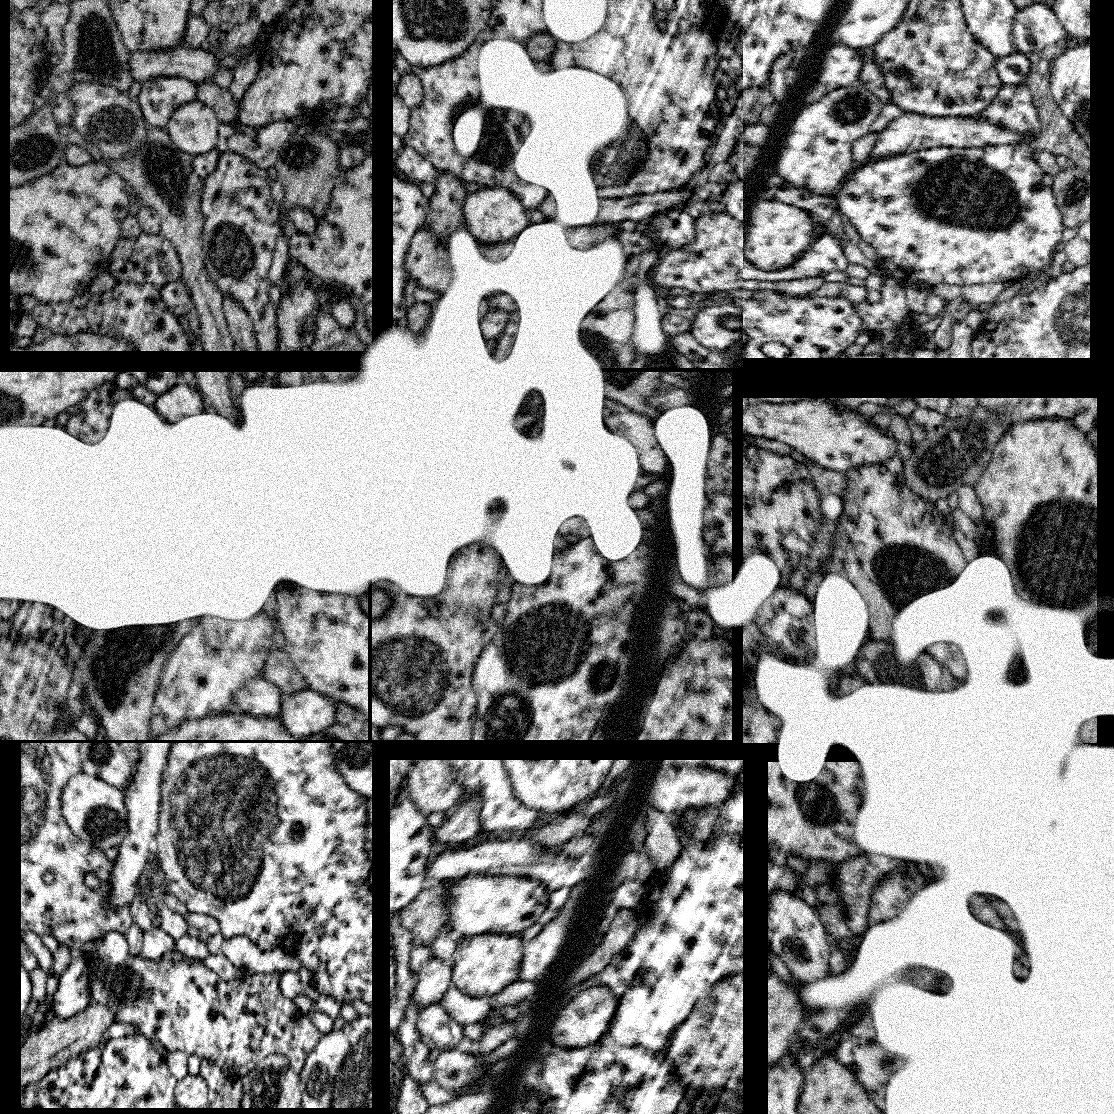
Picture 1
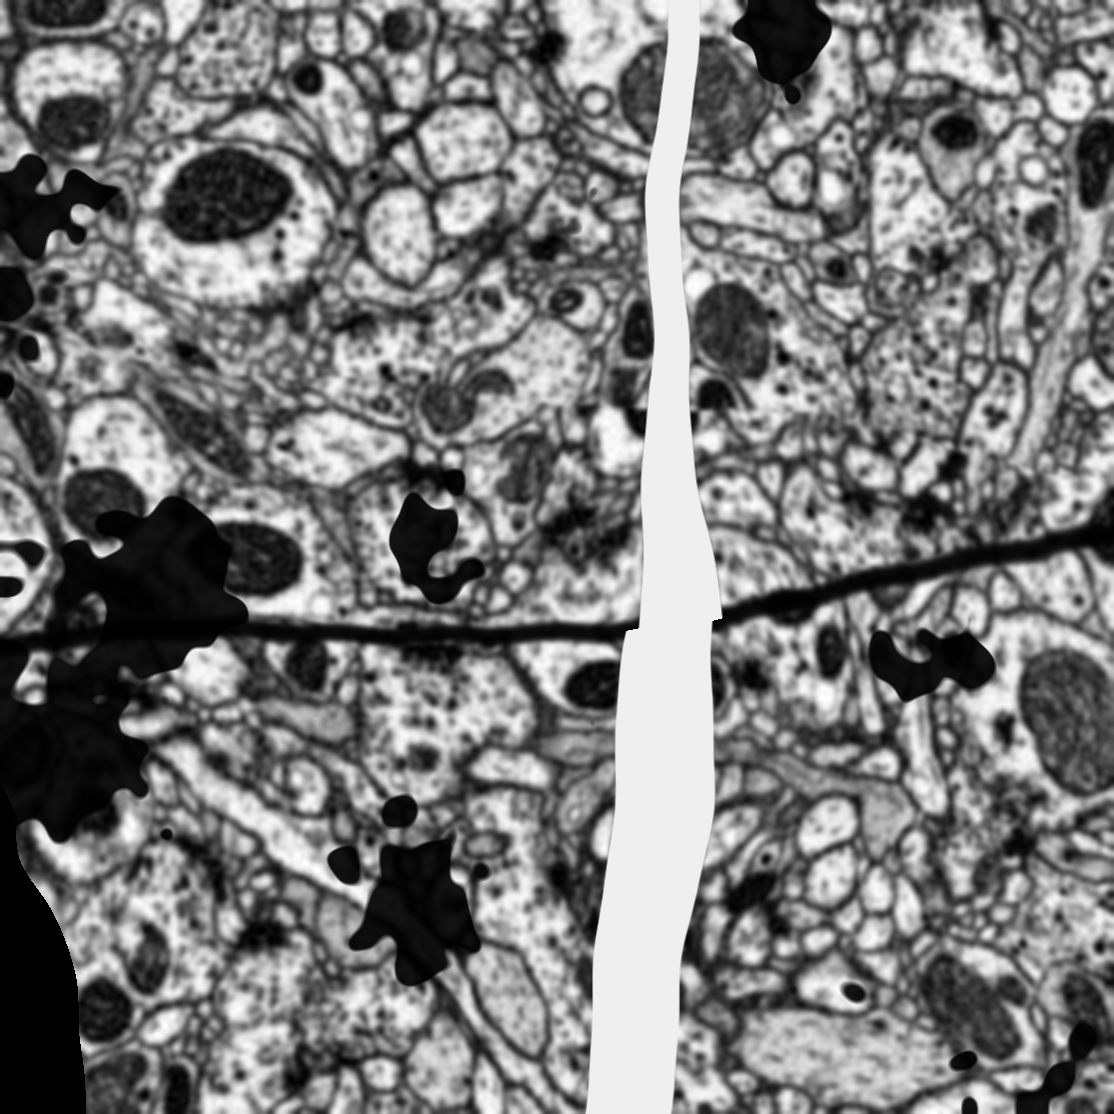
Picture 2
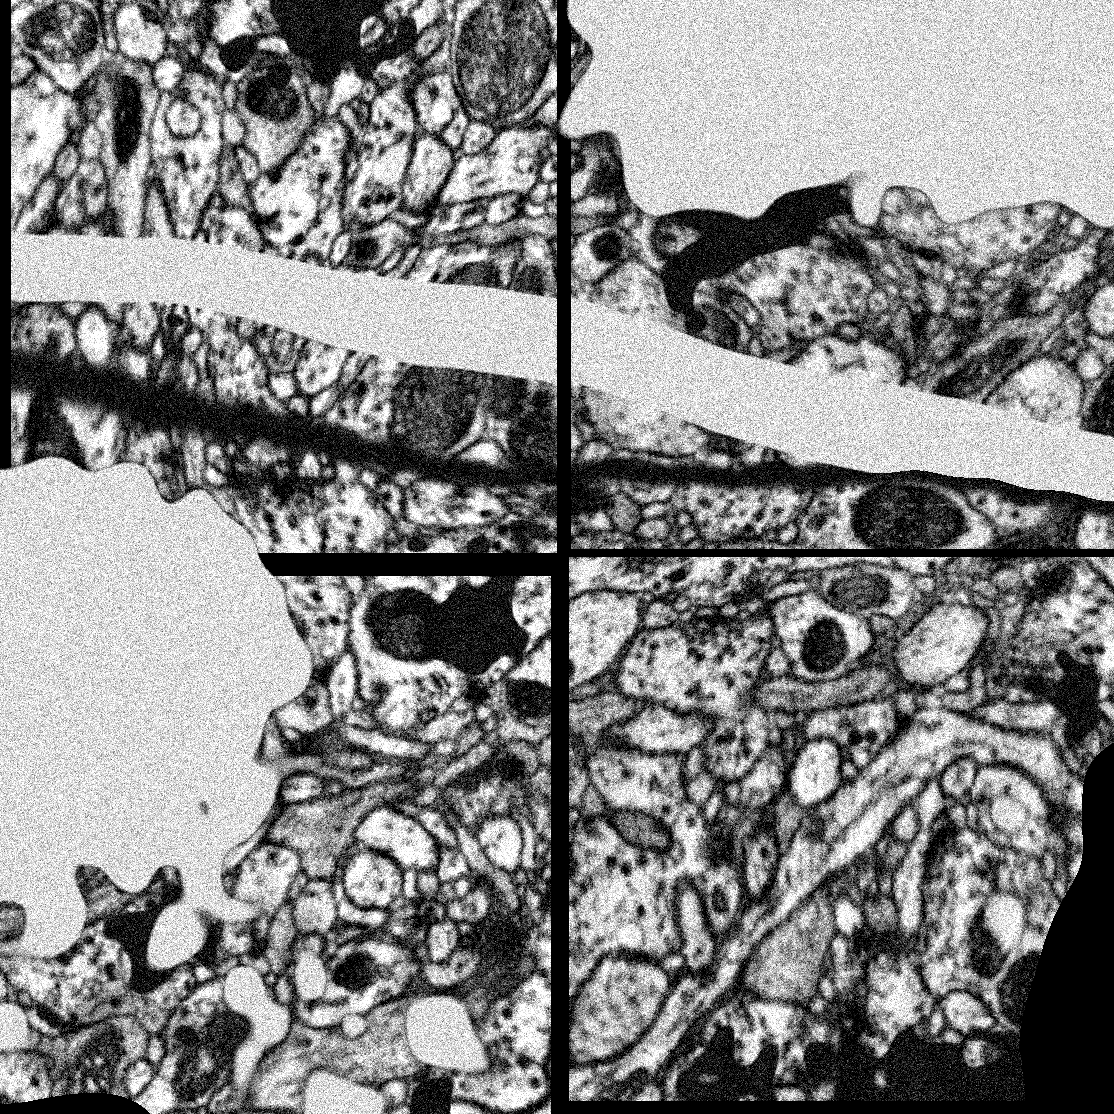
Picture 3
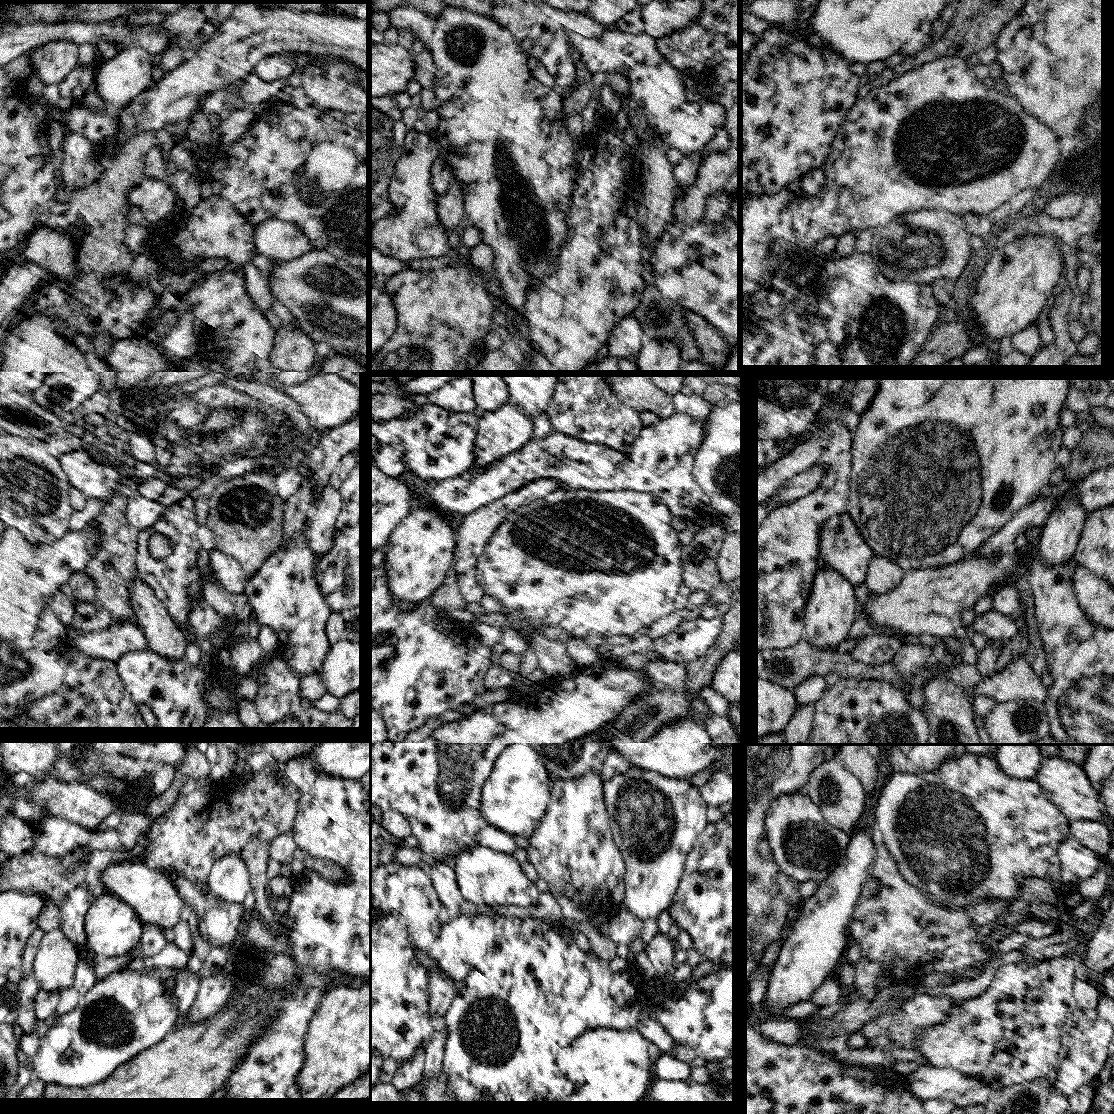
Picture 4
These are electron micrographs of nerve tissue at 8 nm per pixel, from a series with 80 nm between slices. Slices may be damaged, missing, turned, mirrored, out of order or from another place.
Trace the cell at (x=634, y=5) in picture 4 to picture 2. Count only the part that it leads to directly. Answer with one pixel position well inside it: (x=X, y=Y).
(x=1029, y=223)

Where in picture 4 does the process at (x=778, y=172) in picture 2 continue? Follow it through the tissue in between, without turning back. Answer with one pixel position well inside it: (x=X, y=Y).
(x=831, y=608)

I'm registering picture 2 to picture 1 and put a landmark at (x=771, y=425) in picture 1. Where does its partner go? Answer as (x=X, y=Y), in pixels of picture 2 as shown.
(x=394, y=455)

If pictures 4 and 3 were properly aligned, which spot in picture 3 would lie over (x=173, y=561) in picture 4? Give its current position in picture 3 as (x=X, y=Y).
(x=192, y=136)

